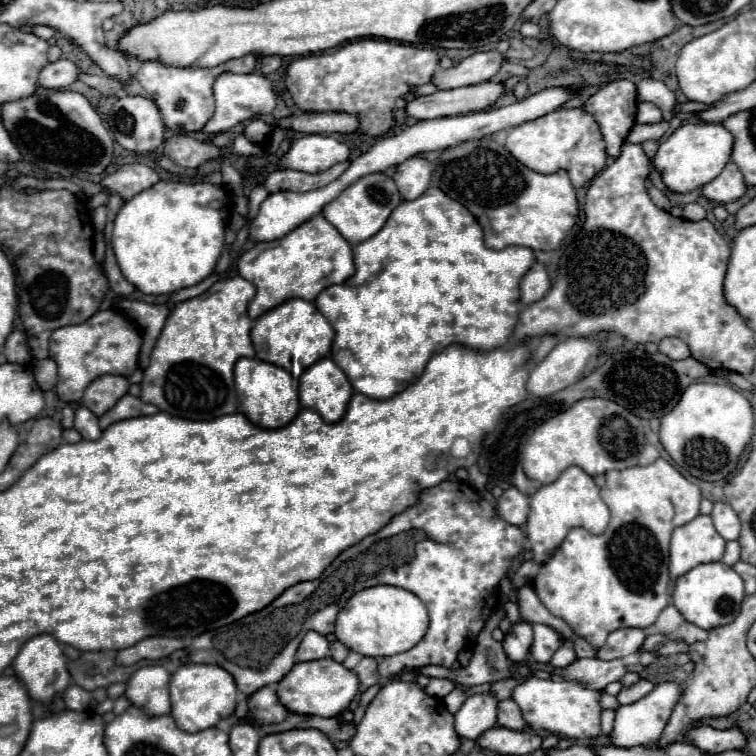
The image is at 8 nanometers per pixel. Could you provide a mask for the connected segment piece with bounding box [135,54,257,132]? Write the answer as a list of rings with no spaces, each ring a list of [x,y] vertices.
[[[247,54],[243,58],[227,60],[213,68],[177,68],[177,66],[165,66],[159,60],[147,60],[143,62],[141,70],[135,74],[135,80],[147,90],[147,94],[155,100],[157,108],[161,110],[163,122],[173,132],[199,132],[207,118],[211,118],[215,110],[213,100],[213,82],[223,72],[235,72],[235,74],[249,74],[255,70],[255,54]]]

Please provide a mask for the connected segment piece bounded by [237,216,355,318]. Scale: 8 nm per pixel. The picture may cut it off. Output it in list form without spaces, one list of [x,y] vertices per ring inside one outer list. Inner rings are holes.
[[[313,216],[281,240],[257,242],[239,258],[237,268],[239,274],[257,288],[257,294],[247,308],[251,318],[279,306],[279,302],[285,302],[287,298],[303,298],[311,302],[323,288],[335,282],[345,282],[355,274],[349,242],[323,216]]]

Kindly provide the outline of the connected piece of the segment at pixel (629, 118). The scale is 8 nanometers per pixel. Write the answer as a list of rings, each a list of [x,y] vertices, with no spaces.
[[[613,80],[599,88],[585,104],[583,110],[593,114],[603,140],[607,144],[607,156],[617,158],[621,146],[635,124],[637,112],[637,86],[627,80]]]

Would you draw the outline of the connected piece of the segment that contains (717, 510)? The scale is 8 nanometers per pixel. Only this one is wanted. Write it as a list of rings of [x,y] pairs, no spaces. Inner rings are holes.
[[[717,502],[717,504],[713,506],[711,518],[713,518],[715,530],[717,530],[725,540],[737,540],[737,538],[739,538],[741,520],[739,520],[739,516],[735,514],[735,510],[733,510],[729,504]]]

